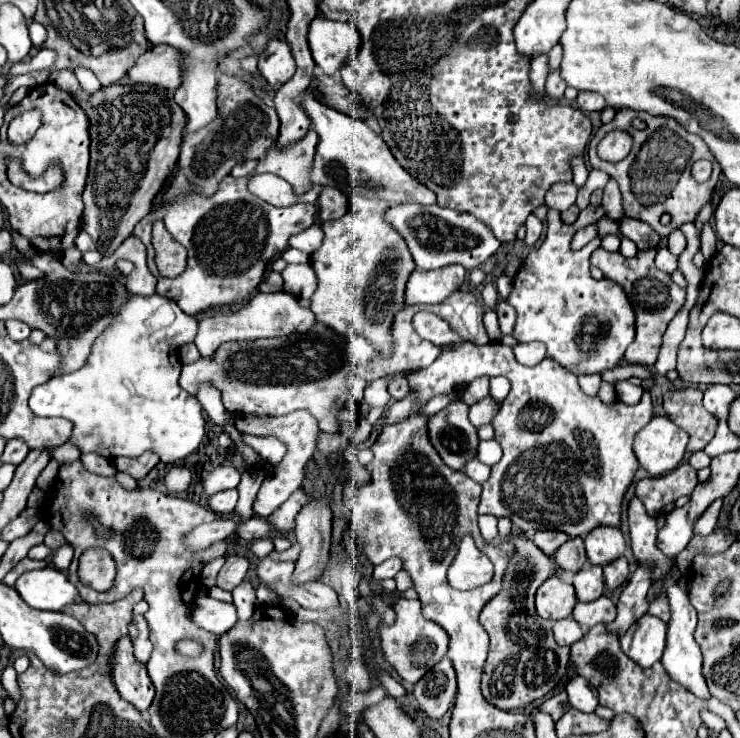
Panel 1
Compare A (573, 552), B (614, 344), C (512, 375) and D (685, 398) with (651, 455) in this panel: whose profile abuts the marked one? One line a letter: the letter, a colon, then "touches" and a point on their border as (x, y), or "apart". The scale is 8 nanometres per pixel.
A: apart
B: apart
C: touches (634, 438)
D: touches (679, 428)

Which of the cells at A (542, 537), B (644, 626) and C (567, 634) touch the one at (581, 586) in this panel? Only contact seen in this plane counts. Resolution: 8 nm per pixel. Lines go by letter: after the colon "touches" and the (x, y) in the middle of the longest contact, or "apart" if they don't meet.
A: apart
B: apart
C: apart

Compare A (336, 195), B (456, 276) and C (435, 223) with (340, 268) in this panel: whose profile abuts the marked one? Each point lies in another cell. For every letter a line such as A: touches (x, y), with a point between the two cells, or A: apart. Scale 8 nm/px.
A: touches (339, 217)
B: touches (405, 285)
C: touches (400, 235)

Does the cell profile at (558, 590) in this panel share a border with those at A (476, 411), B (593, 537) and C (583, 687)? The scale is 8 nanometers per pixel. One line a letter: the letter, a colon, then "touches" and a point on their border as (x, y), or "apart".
A: apart
B: apart
C: apart

